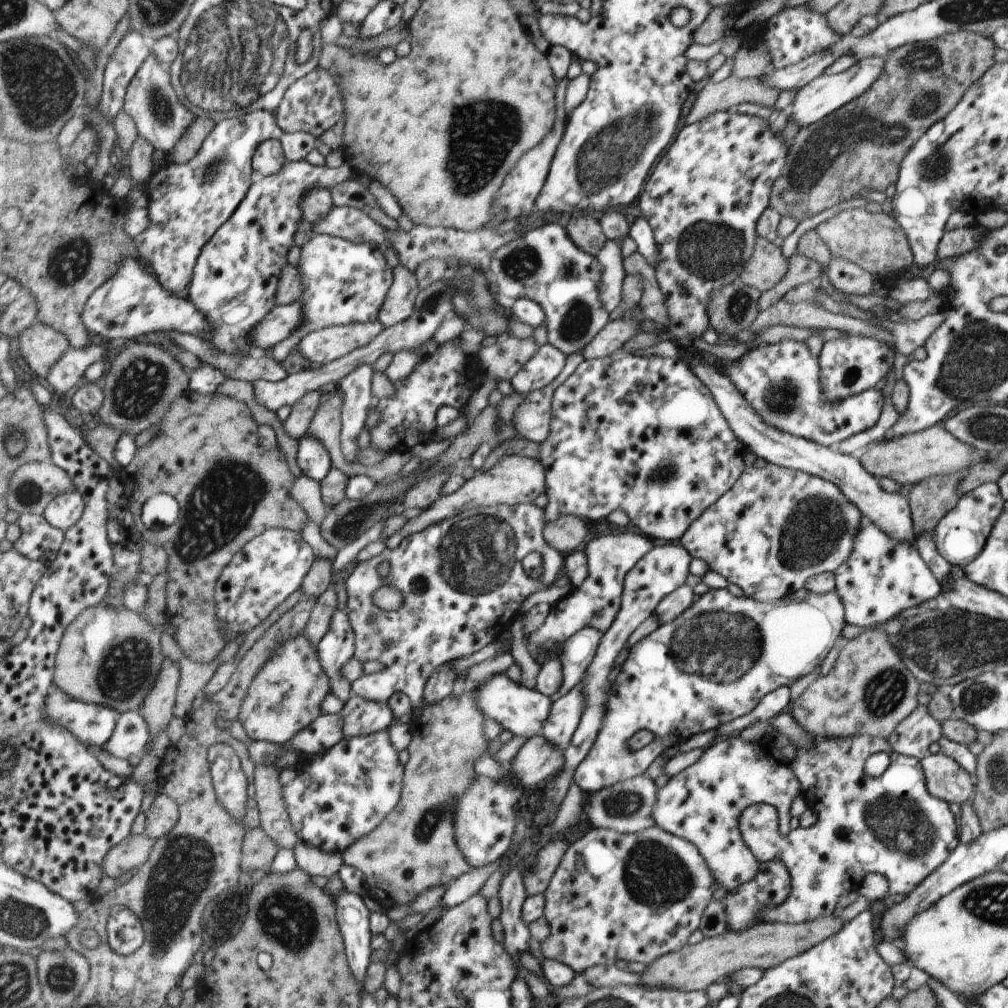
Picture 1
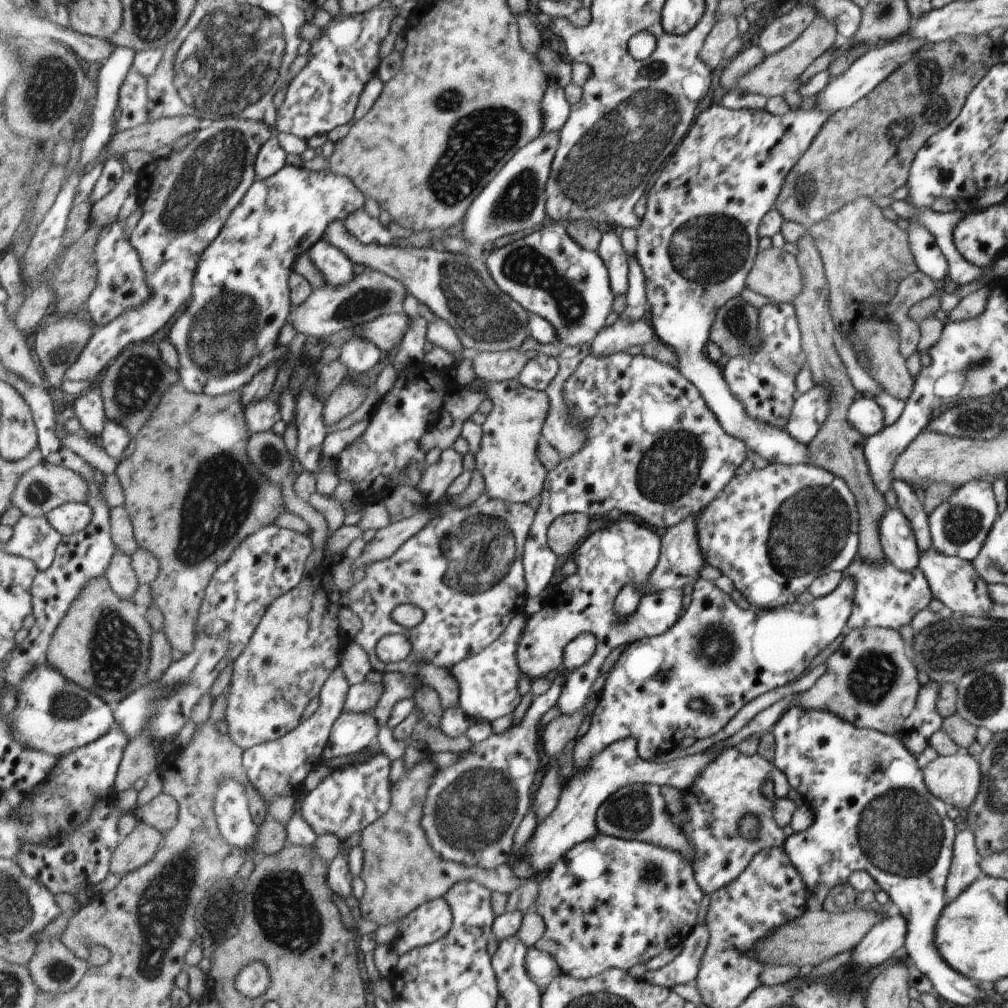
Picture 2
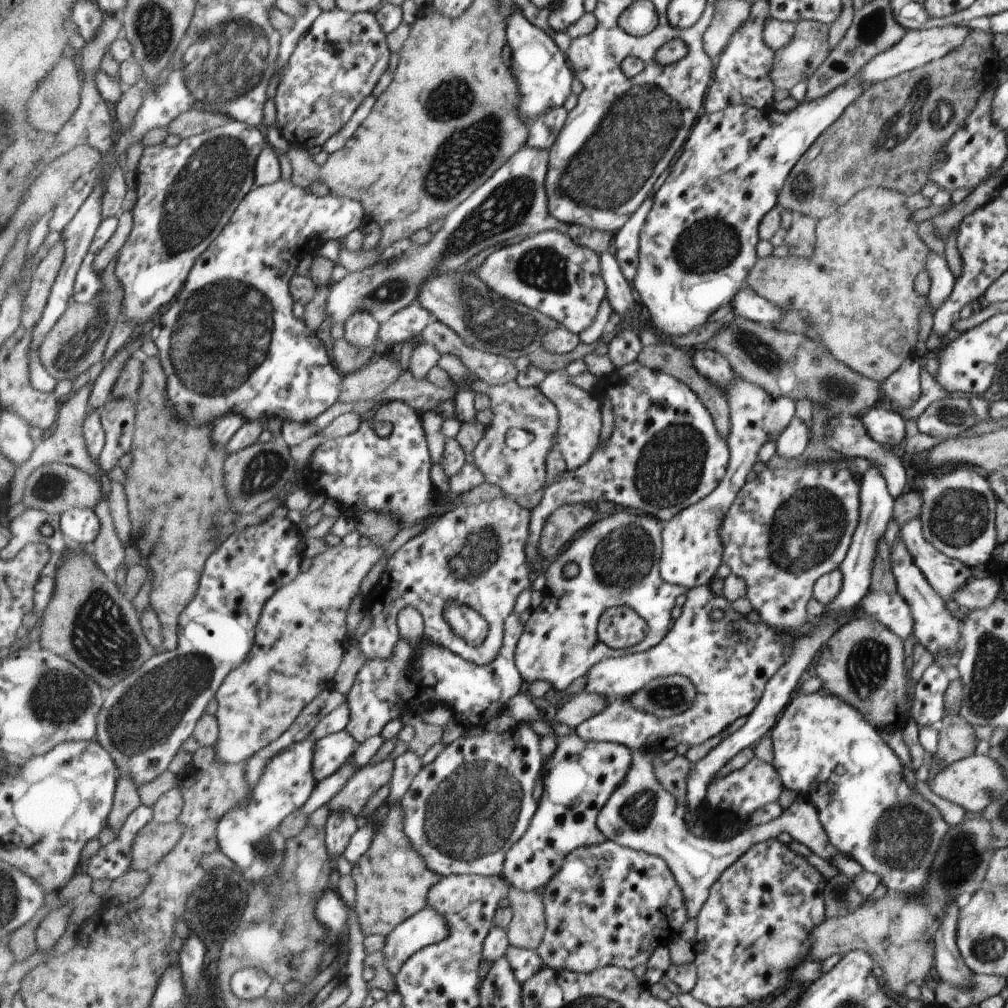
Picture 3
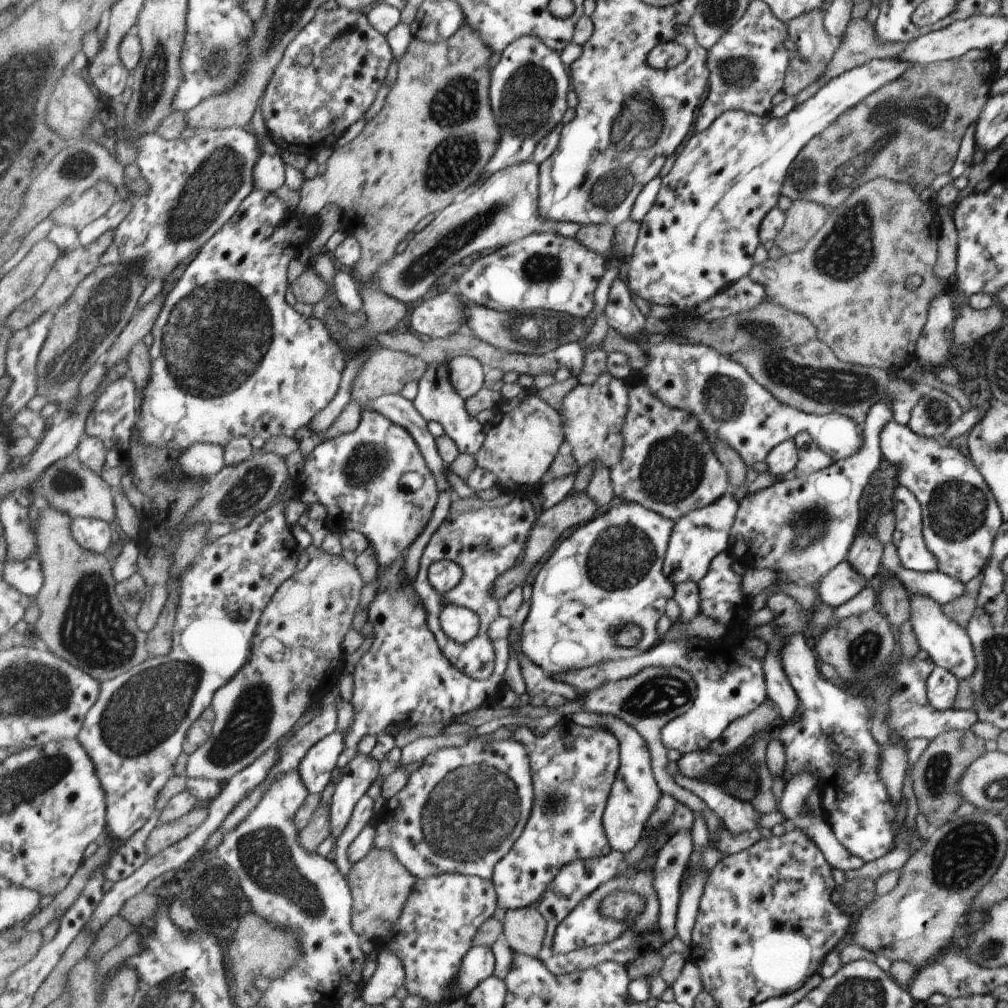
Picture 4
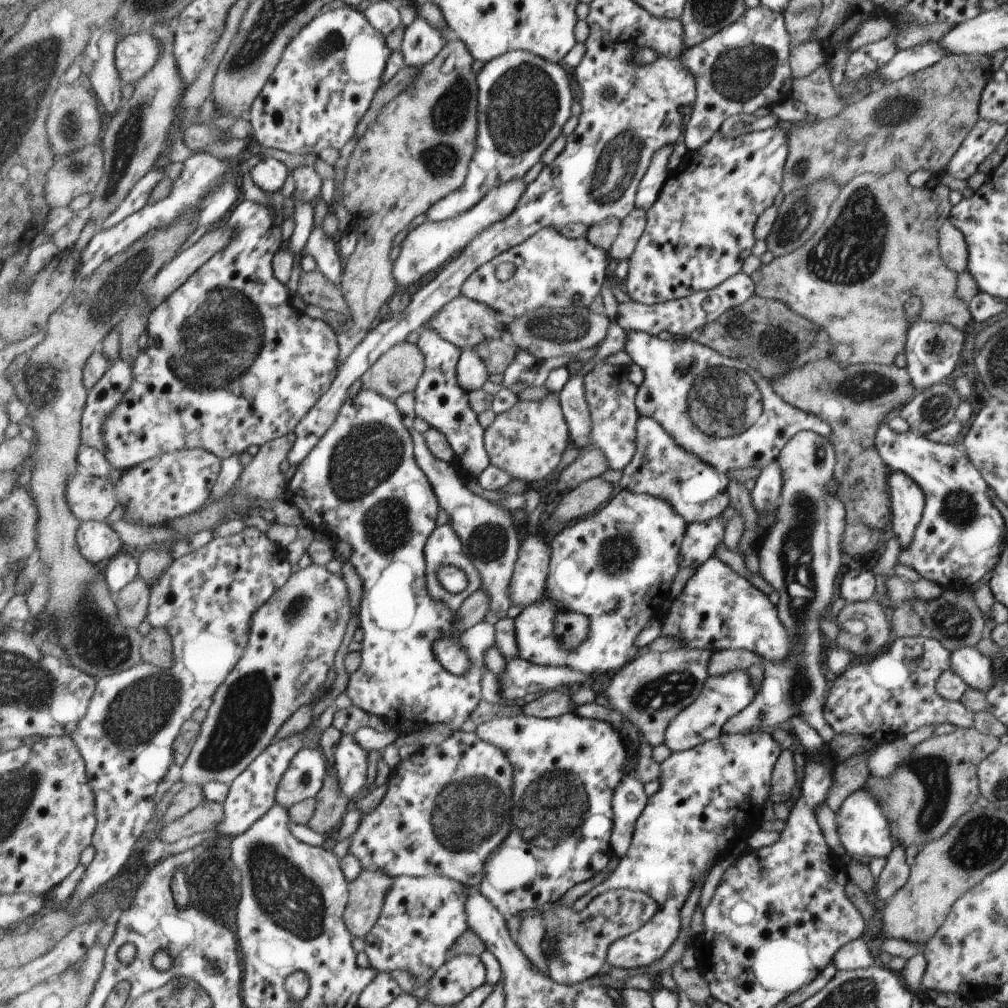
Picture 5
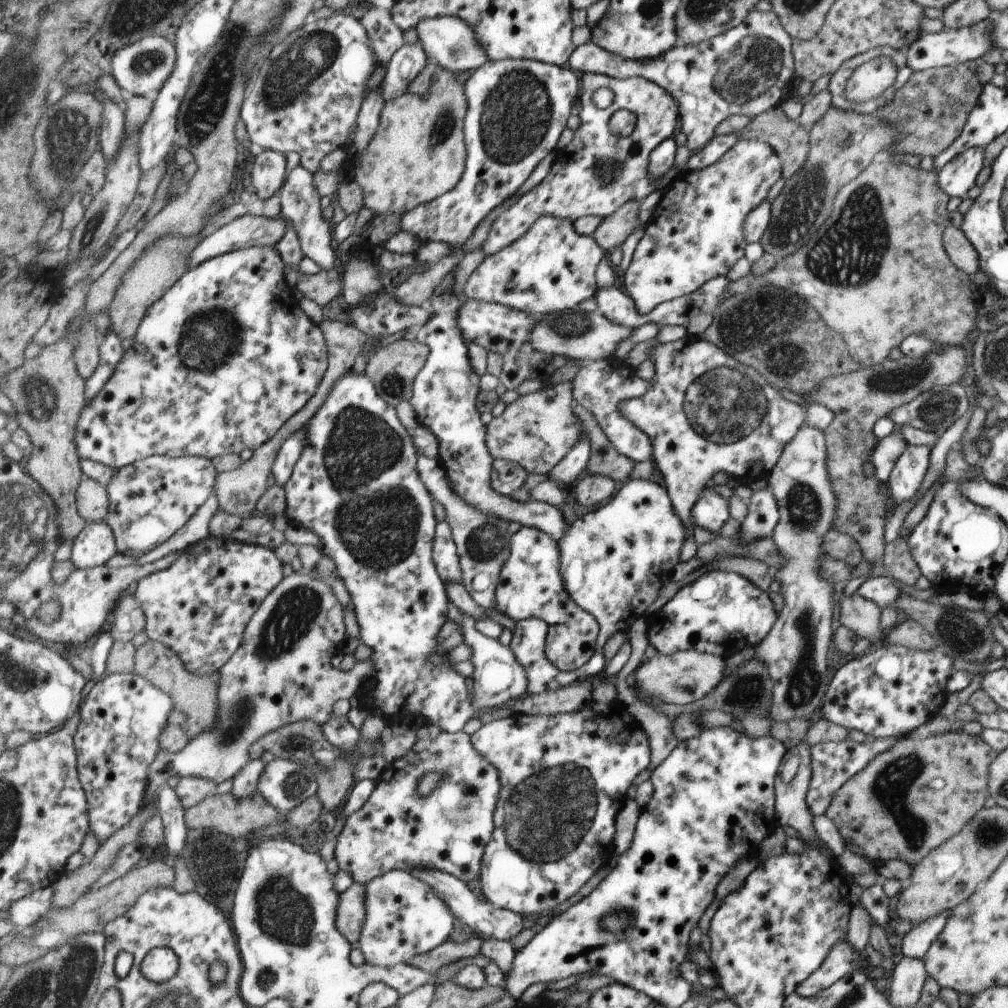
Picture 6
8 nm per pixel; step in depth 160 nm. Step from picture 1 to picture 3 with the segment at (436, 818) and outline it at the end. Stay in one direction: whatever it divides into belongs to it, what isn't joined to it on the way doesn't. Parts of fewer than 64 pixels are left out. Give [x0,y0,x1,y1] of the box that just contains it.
[352,805,547,951]

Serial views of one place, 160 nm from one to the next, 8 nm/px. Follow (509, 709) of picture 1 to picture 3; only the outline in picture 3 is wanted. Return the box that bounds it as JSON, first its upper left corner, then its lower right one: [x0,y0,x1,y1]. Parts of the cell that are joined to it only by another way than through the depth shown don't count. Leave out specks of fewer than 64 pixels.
[345,613,526,748]

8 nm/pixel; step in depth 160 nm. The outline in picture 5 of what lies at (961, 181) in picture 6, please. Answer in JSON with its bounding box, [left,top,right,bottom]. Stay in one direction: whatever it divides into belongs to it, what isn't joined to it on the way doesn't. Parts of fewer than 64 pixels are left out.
[945,120,1006,180]

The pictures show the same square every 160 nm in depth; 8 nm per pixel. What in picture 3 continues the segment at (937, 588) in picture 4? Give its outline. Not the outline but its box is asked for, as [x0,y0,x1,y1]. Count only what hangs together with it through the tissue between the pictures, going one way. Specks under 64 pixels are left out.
[950,576,1001,610]

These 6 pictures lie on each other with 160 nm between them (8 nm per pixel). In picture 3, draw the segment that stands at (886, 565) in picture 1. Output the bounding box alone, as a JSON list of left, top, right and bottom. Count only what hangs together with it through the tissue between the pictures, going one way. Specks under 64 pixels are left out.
[857,592,913,640]

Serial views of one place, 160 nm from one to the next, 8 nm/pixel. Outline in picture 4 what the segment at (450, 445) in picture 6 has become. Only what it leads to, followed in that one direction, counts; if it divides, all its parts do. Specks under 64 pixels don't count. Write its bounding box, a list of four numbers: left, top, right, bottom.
[413,361,486,456]

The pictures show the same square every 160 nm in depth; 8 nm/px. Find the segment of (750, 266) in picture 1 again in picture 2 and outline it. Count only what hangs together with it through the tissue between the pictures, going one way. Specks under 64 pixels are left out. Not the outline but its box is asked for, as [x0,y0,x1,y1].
[745,249,802,303]

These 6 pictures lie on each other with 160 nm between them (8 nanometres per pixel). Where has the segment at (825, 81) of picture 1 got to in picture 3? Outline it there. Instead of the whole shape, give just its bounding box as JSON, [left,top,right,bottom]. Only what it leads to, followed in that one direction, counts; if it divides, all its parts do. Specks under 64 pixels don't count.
[855,24,973,86]

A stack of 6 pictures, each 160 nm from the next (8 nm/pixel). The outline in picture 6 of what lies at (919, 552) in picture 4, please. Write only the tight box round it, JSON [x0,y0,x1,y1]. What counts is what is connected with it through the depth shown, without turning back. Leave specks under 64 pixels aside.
[885,445,930,504]

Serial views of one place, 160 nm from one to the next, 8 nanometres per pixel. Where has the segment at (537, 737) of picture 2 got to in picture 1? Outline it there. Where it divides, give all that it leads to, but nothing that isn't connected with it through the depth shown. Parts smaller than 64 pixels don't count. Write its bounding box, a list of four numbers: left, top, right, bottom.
[454,627,603,869]

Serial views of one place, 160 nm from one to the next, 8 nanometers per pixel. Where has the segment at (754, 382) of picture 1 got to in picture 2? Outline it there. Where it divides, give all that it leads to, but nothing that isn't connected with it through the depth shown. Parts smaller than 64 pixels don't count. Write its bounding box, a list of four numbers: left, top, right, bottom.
[846,395,885,437]

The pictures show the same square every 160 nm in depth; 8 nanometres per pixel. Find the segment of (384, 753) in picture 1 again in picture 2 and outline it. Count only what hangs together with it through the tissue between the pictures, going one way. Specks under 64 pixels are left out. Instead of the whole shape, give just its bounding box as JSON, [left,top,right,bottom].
[302,753,393,842]

